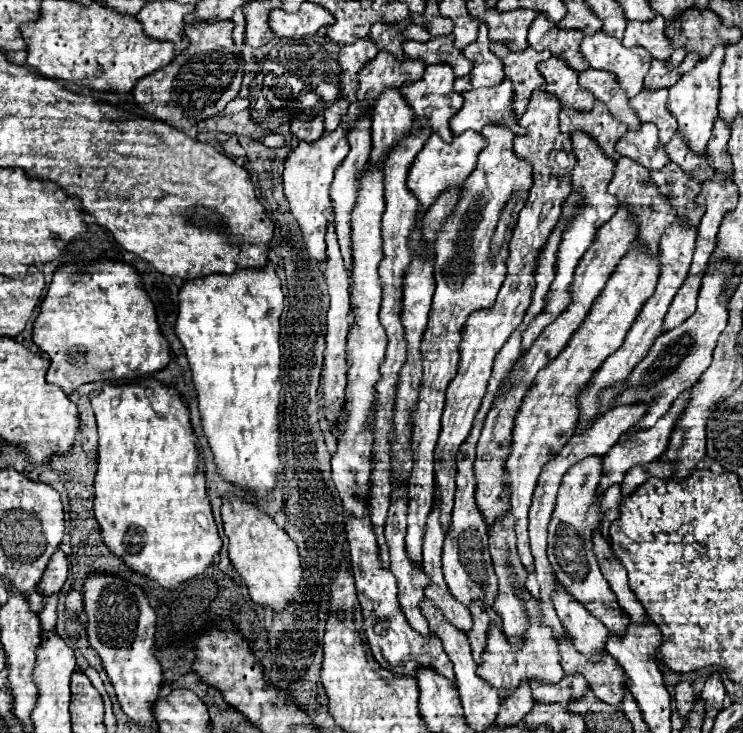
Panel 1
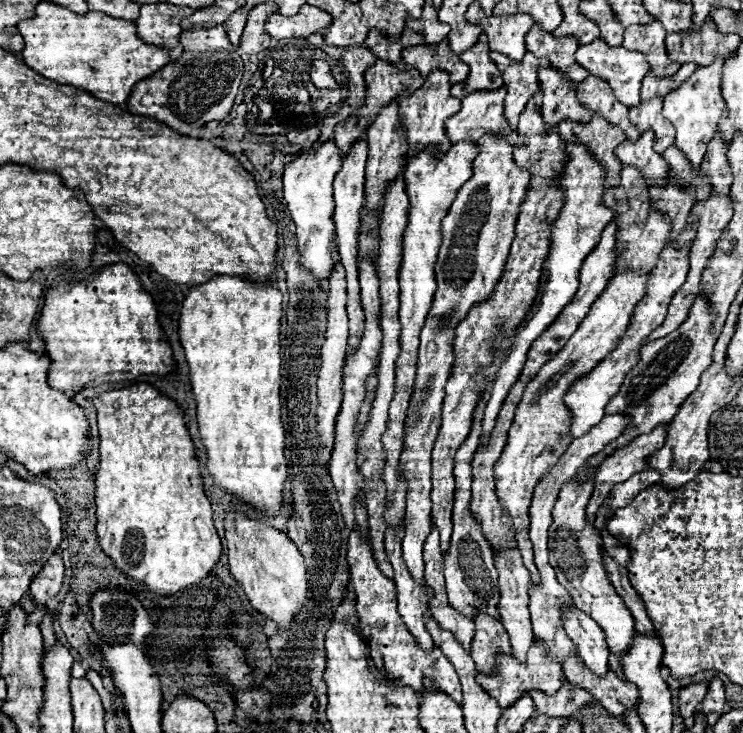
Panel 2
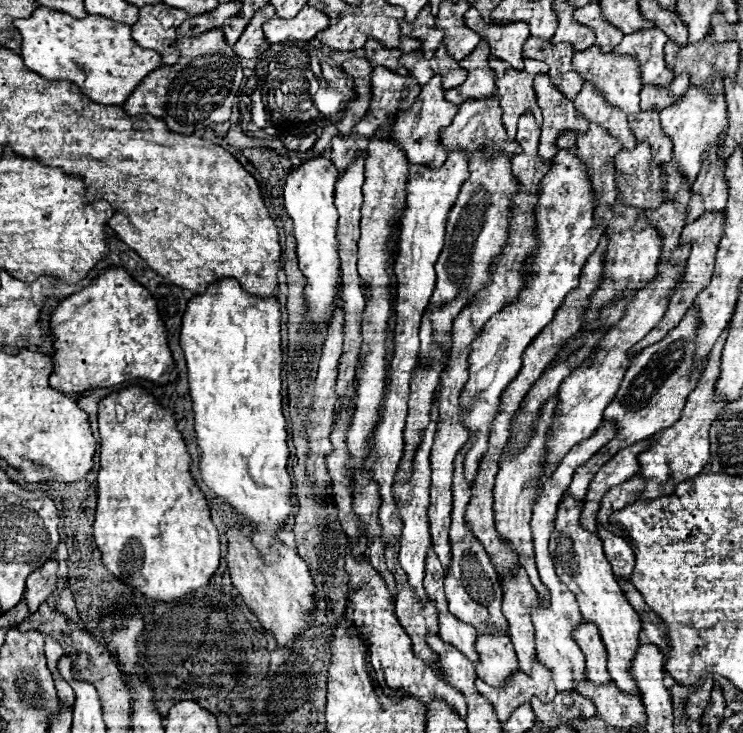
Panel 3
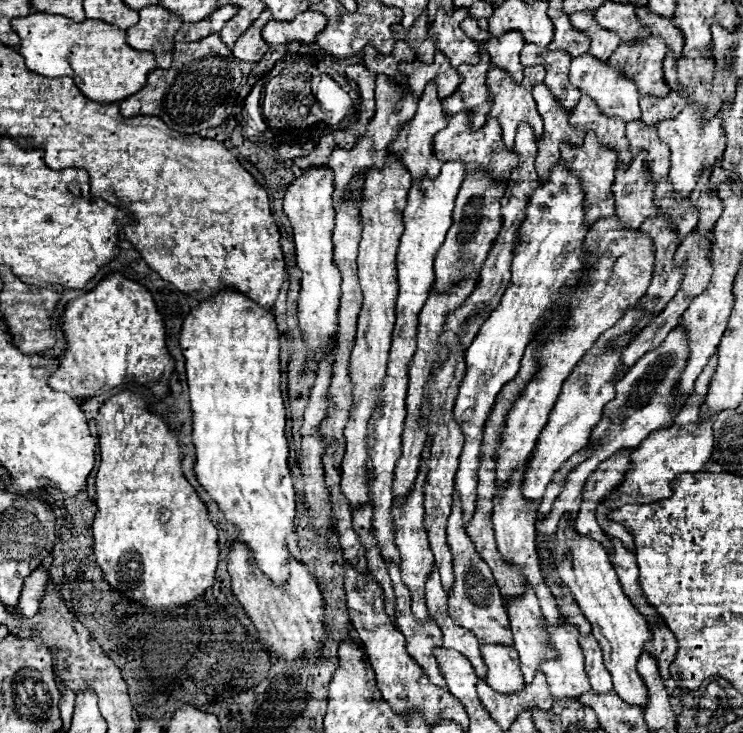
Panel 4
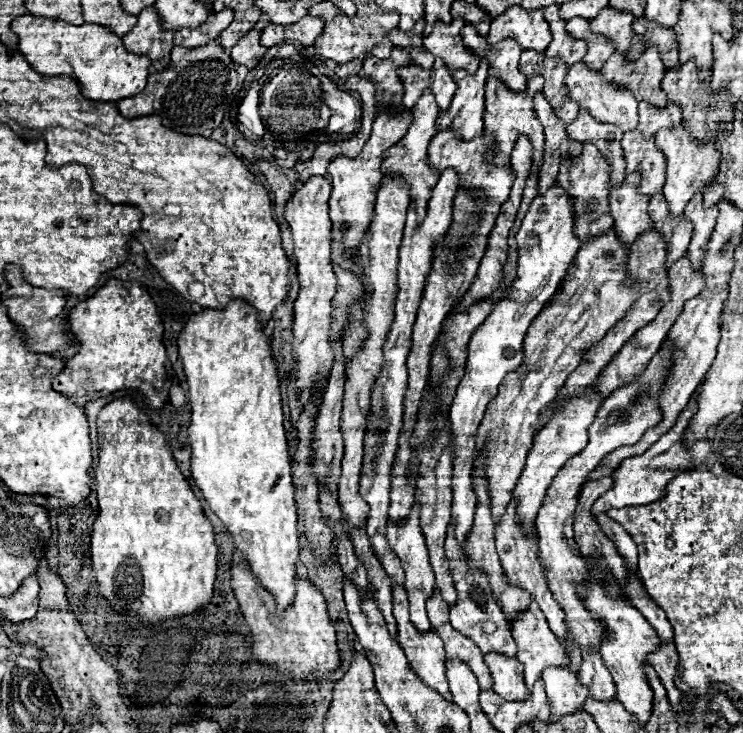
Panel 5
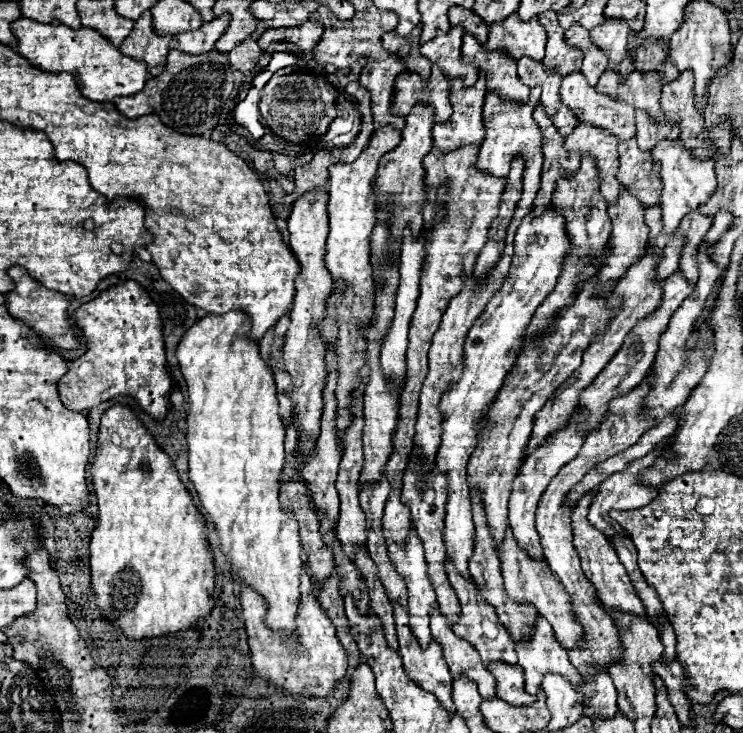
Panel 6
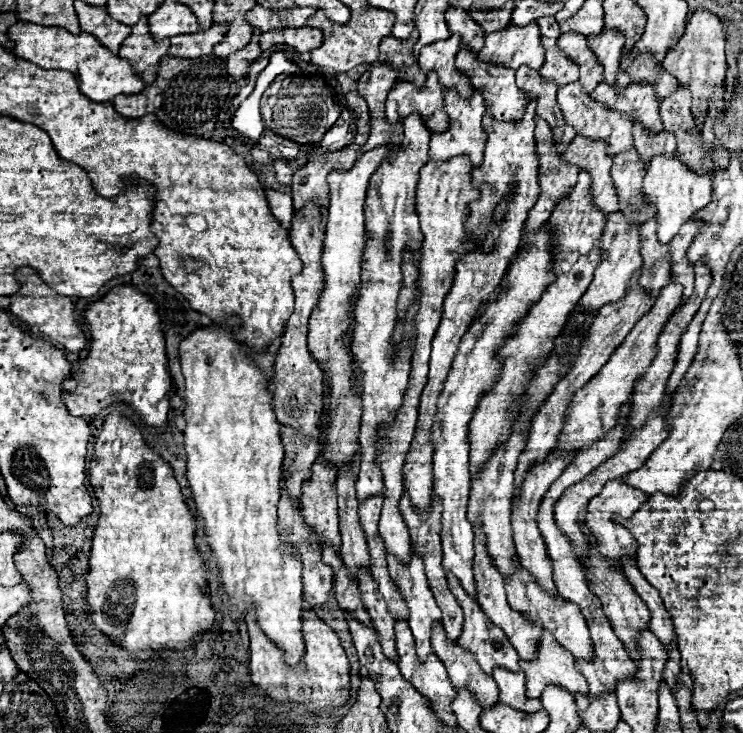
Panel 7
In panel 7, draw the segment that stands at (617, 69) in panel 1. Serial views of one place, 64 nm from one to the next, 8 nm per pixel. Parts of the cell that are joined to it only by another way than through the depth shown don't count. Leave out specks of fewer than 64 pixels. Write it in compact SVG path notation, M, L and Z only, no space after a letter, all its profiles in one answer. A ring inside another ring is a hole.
M572 82L572 84L566 84L566 86L558 88L558 104L564 112L566 122L570 126L574 126L578 134L588 136L588 138L596 138L596 140L606 140L610 144L608 154L620 154L620 152L624 152L632 146L632 120L630 120L630 114L610 110L602 102L592 100L590 94L584 94L584 88L582 88L580 82Z

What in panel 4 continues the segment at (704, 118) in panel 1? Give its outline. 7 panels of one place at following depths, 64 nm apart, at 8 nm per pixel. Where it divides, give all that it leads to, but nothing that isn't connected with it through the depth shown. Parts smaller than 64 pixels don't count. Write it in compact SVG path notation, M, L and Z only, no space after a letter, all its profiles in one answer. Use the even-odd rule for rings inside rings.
M690 102L684 106L682 112L678 112L674 118L666 118L658 124L658 134L662 142L670 146L672 152L672 166L670 166L670 182L674 184L676 196L690 196L694 190L700 174L704 168L714 166L716 160L724 154L724 128L722 128L722 114L714 114L708 122L702 122L702 106L696 102Z

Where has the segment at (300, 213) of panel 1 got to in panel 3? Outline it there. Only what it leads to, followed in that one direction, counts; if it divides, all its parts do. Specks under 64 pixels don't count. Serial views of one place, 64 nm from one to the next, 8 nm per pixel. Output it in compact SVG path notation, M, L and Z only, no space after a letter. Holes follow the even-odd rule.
M320 154L316 158L304 160L298 168L292 168L290 174L286 176L286 186L284 186L284 208L288 212L288 216L294 220L294 236L296 236L296 254L298 254L298 264L300 270L304 272L304 276L308 278L306 284L306 304L308 304L308 314L306 314L306 322L312 324L328 324L330 316L332 316L332 300L336 296L336 284L340 282L340 266L338 266L338 242L336 242L336 208L334 208L334 184L338 178L338 170L332 164L332 160L328 158L328 154Z

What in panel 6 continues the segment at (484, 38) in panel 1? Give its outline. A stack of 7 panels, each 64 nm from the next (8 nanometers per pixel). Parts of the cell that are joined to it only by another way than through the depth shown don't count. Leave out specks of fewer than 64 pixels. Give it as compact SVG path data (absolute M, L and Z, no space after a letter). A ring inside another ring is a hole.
M484 74L478 76L474 86L464 86L464 78L452 78L450 88L450 102L452 102L452 116L444 124L436 124L434 146L442 152L468 146L468 144L482 144L484 140L484 124L482 124L482 106L486 94L486 78Z

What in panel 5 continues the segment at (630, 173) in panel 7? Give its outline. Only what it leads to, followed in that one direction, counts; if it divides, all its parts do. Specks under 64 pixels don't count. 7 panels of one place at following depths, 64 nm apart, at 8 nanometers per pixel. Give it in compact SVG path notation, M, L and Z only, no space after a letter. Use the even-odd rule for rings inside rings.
M630 130L622 138L626 168L630 172L638 172L642 178L640 192L652 196L664 186L666 178L666 156L658 150L654 138L644 138L640 130Z

